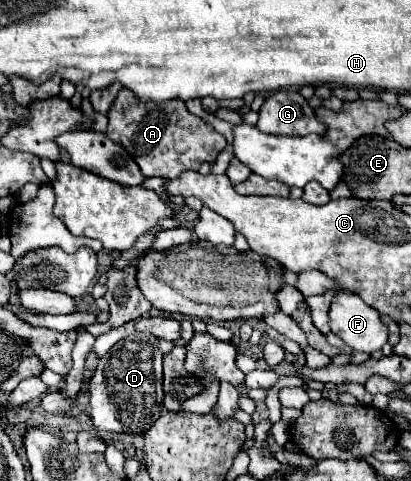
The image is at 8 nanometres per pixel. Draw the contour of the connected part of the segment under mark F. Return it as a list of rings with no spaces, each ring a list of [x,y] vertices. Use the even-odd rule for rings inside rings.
[[[342,291],[334,297],[330,329],[354,351],[374,353],[386,343],[386,327],[380,321],[380,313],[352,291]]]

